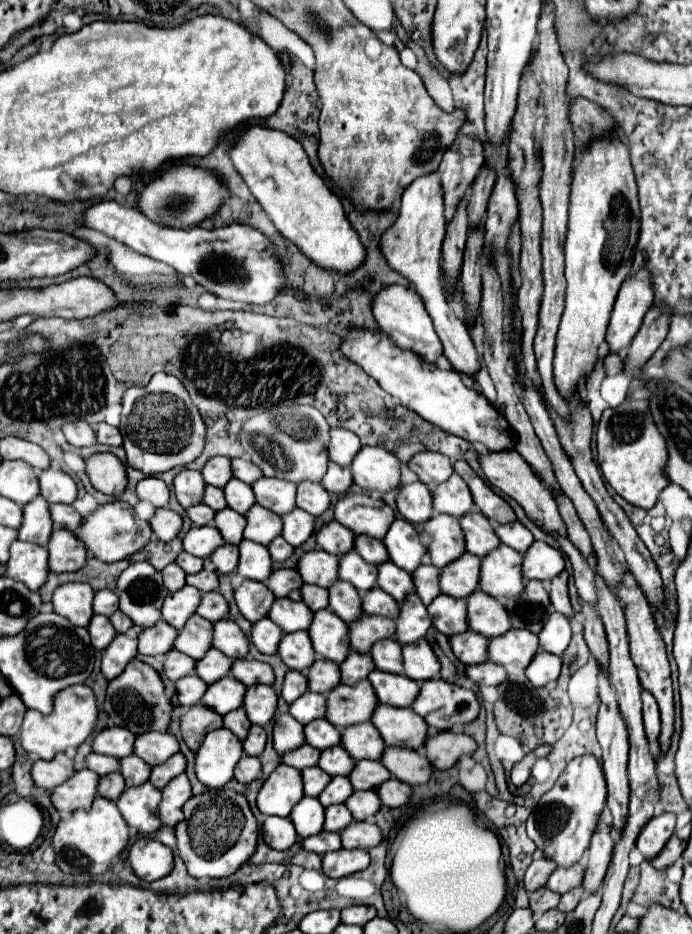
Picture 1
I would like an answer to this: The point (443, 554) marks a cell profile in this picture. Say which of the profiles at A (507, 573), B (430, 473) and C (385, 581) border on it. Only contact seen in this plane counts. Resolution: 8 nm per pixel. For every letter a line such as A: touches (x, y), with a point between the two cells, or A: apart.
A: apart
B: apart
C: apart

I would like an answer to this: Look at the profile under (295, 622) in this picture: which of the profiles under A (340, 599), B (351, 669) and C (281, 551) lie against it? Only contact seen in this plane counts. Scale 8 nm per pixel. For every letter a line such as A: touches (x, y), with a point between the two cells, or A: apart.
A: apart
B: apart
C: apart

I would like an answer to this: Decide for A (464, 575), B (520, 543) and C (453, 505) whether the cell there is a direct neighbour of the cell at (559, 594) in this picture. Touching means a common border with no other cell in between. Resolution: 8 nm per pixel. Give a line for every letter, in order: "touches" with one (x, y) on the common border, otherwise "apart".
A: apart
B: apart
C: apart

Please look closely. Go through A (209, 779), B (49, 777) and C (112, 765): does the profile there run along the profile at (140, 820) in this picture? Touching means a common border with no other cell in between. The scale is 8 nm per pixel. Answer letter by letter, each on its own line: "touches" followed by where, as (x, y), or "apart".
A: apart
B: apart
C: apart

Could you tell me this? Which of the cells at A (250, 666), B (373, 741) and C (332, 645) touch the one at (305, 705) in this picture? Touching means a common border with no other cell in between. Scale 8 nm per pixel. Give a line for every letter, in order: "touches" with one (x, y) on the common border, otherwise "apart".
A: apart
B: apart
C: apart

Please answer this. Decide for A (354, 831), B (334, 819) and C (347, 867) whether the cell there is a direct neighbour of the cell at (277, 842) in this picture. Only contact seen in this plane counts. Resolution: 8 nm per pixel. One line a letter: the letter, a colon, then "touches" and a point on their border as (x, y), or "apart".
A: apart
B: apart
C: apart

